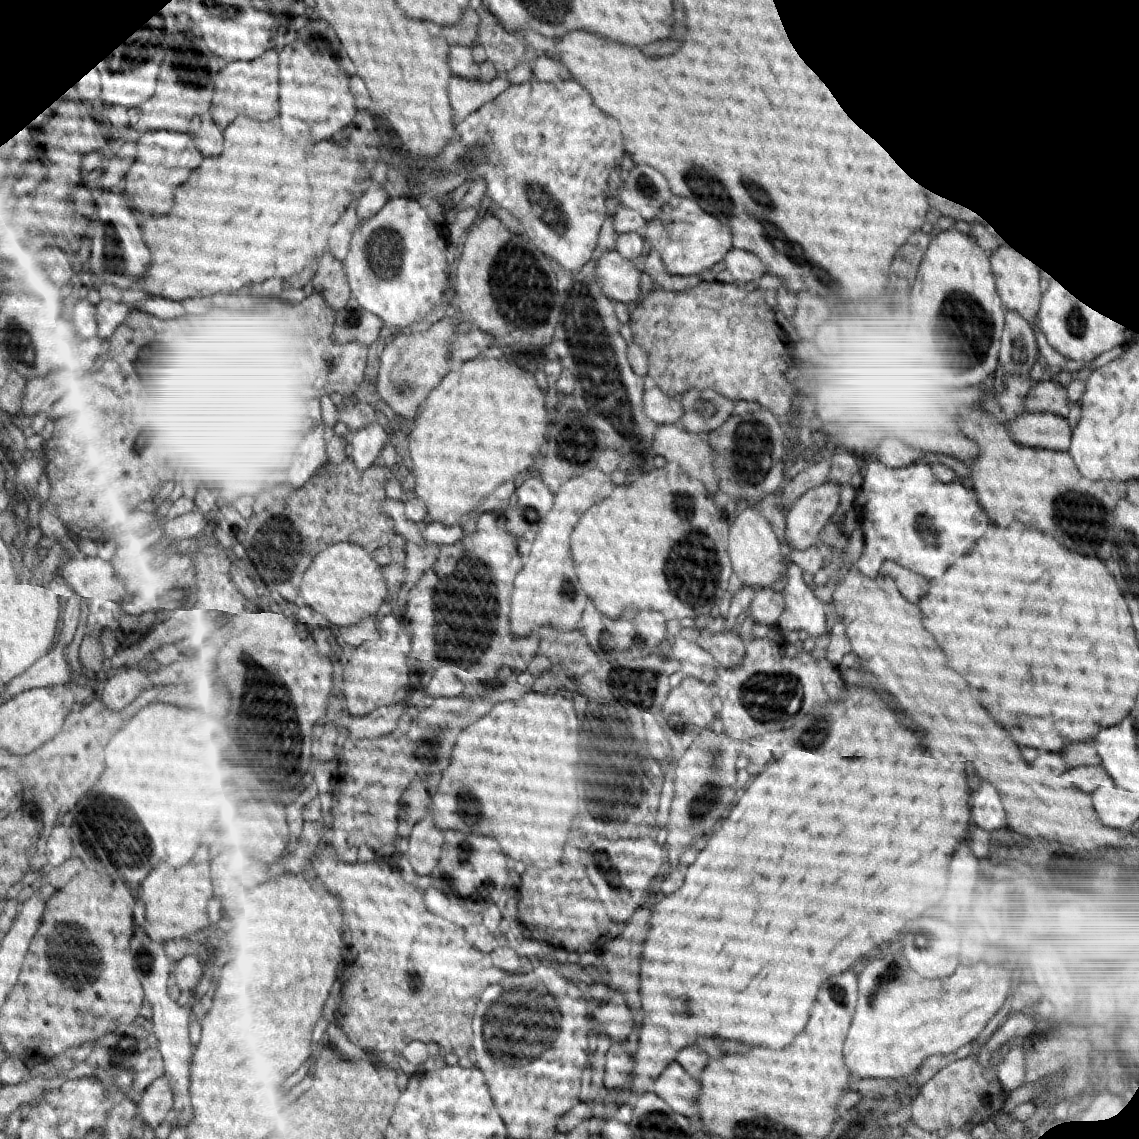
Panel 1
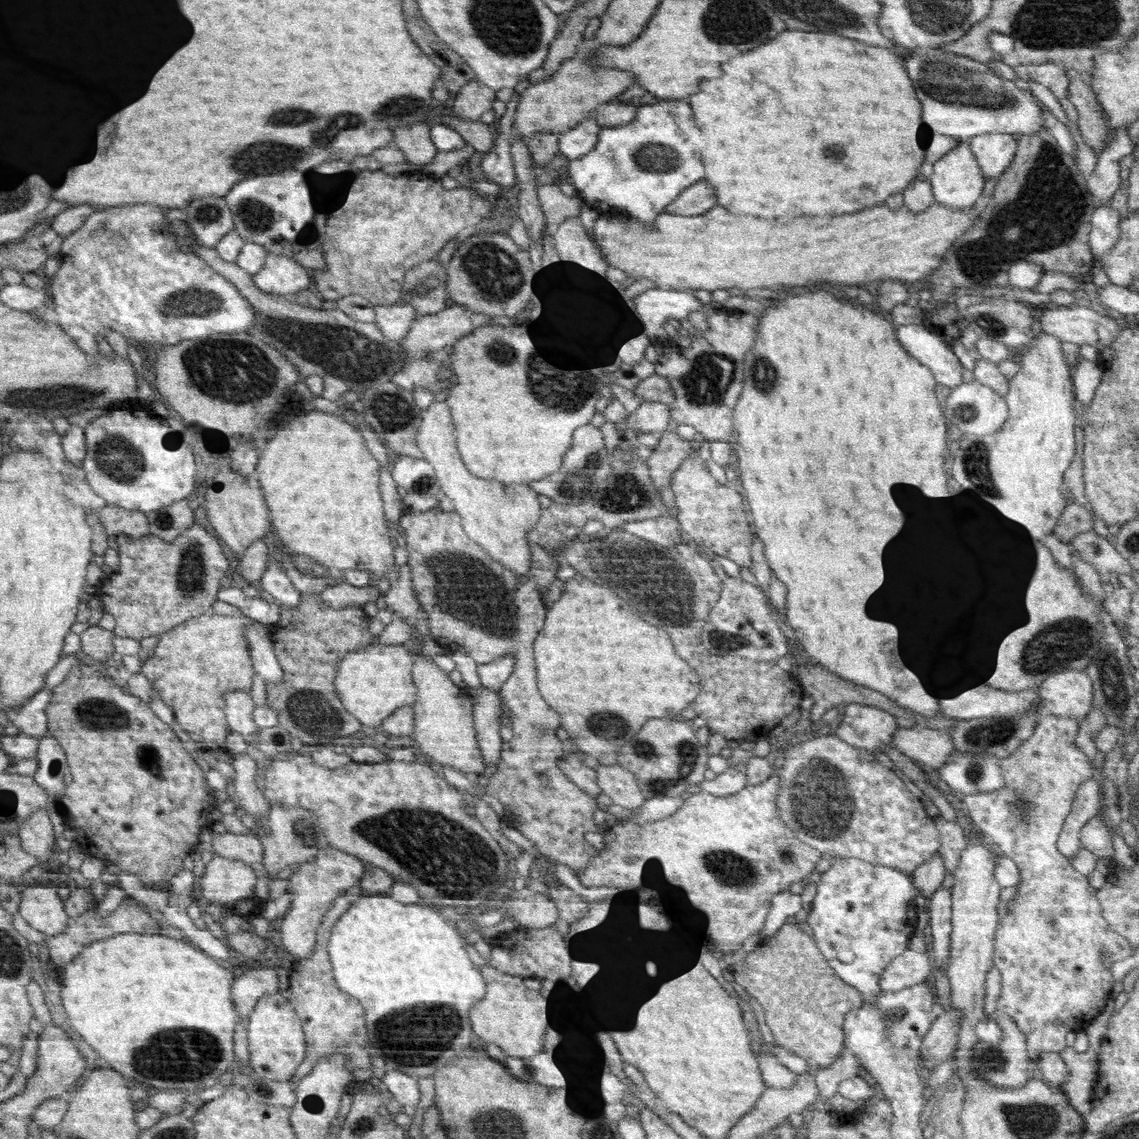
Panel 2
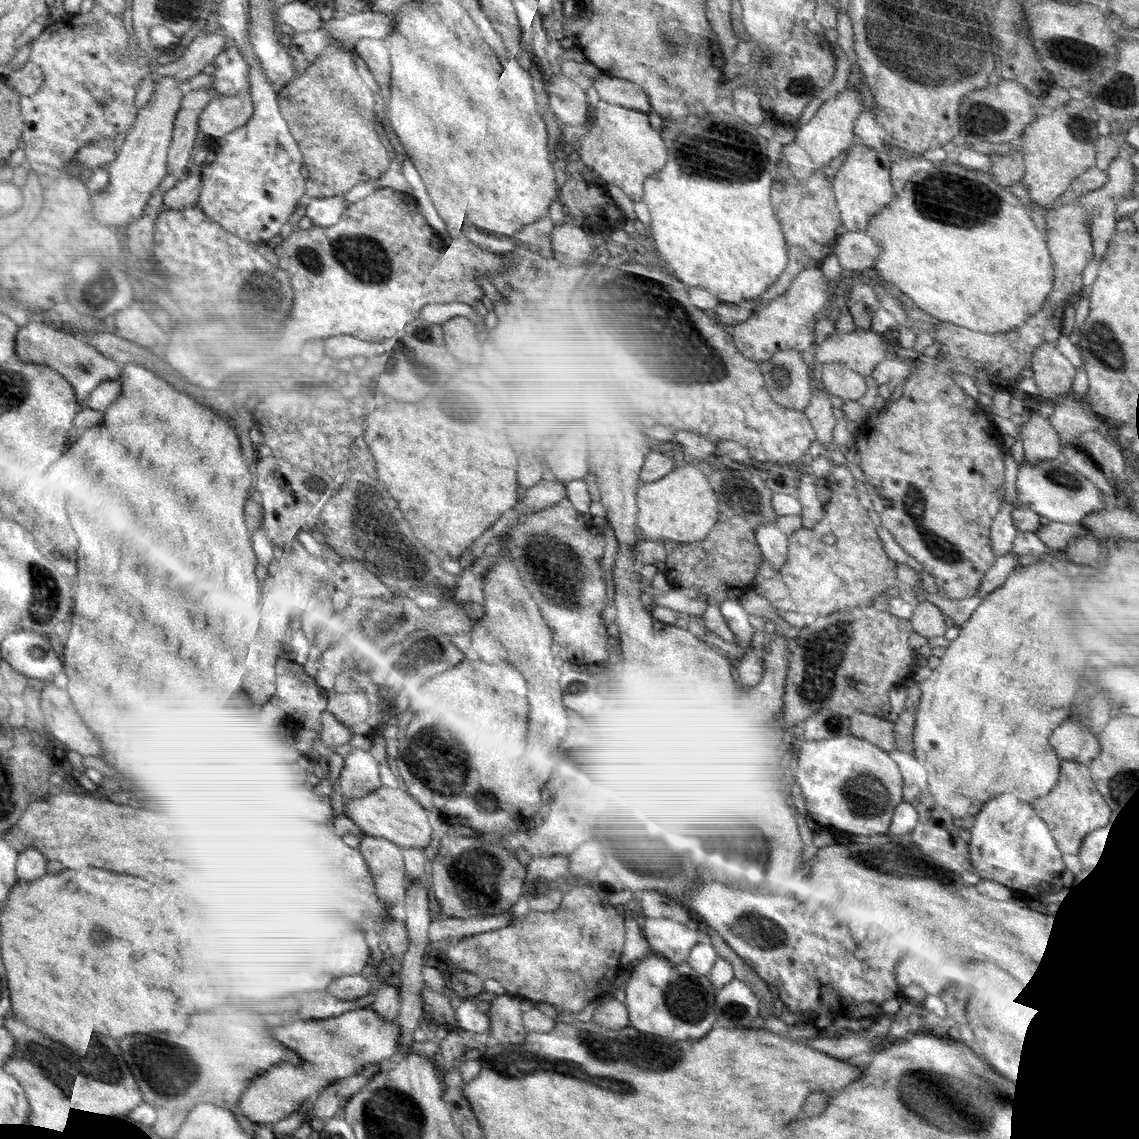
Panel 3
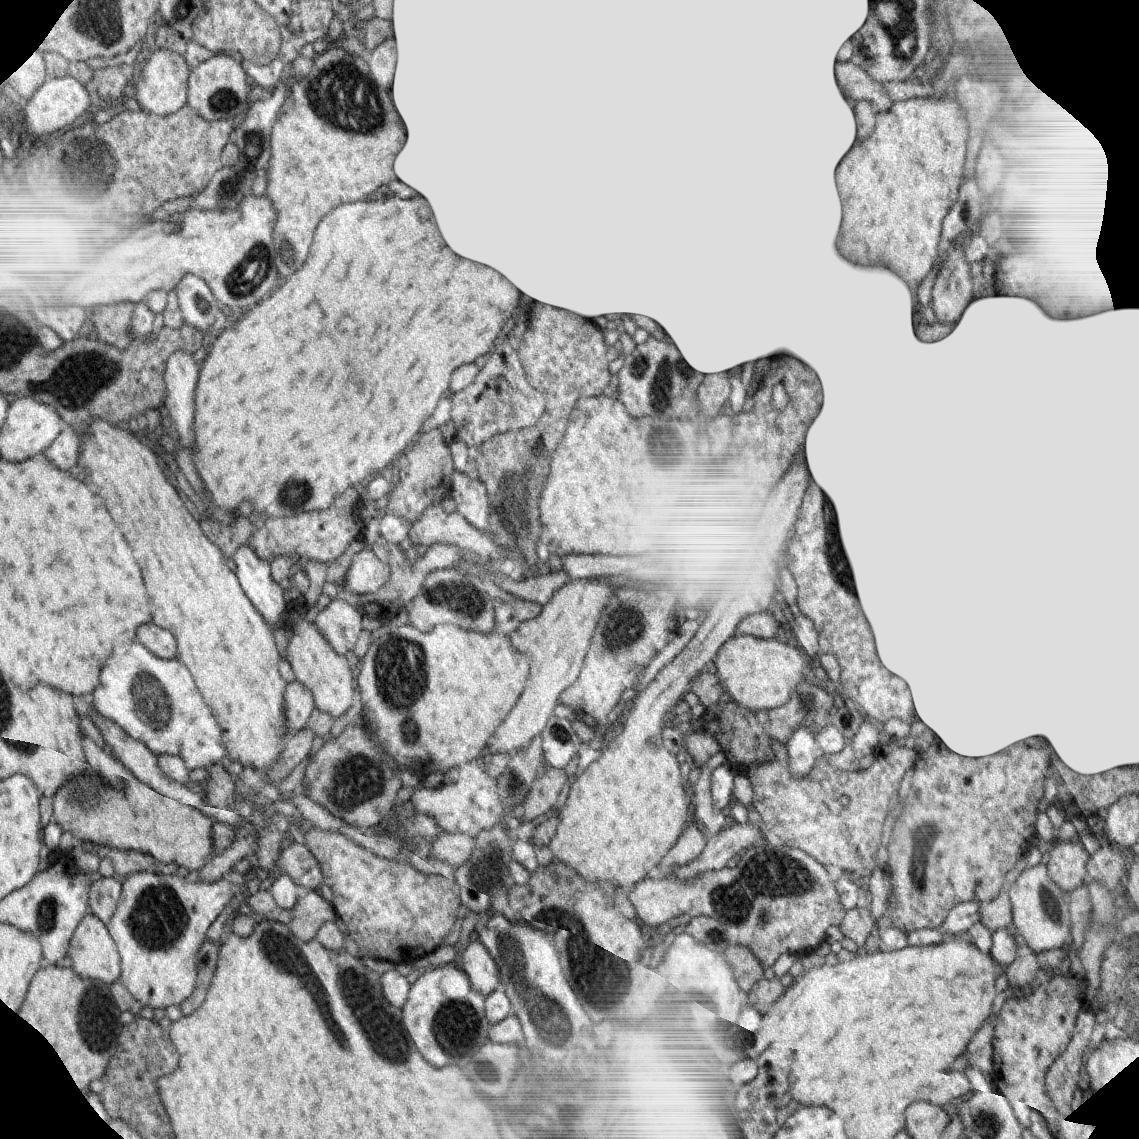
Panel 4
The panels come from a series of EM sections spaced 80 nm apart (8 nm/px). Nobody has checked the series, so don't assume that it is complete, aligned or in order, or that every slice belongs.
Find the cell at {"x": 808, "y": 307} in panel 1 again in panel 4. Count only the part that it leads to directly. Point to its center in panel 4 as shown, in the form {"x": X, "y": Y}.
{"x": 311, "y": 910}

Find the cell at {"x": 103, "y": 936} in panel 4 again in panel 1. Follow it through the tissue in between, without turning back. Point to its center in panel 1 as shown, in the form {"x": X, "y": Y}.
{"x": 1018, "y": 276}

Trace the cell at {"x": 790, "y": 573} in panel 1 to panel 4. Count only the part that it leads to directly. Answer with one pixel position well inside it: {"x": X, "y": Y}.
{"x": 253, "y": 572}

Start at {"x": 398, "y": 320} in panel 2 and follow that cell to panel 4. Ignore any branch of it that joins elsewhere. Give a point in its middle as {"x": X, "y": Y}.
{"x": 454, "y": 847}

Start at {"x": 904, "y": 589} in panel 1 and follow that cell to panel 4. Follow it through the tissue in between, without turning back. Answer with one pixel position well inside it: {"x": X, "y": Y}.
{"x": 161, "y": 640}

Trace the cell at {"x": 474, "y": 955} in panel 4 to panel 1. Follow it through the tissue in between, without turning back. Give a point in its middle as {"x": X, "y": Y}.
{"x": 618, "y": 278}

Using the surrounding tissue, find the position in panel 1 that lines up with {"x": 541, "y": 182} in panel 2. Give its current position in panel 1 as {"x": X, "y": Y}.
{"x": 847, "y": 449}

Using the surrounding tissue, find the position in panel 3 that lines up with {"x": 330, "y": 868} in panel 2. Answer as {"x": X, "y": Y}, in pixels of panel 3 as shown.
{"x": 765, "y": 341}

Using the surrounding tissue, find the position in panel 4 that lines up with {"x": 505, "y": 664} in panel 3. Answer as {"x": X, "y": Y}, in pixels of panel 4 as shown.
{"x": 521, "y": 667}

